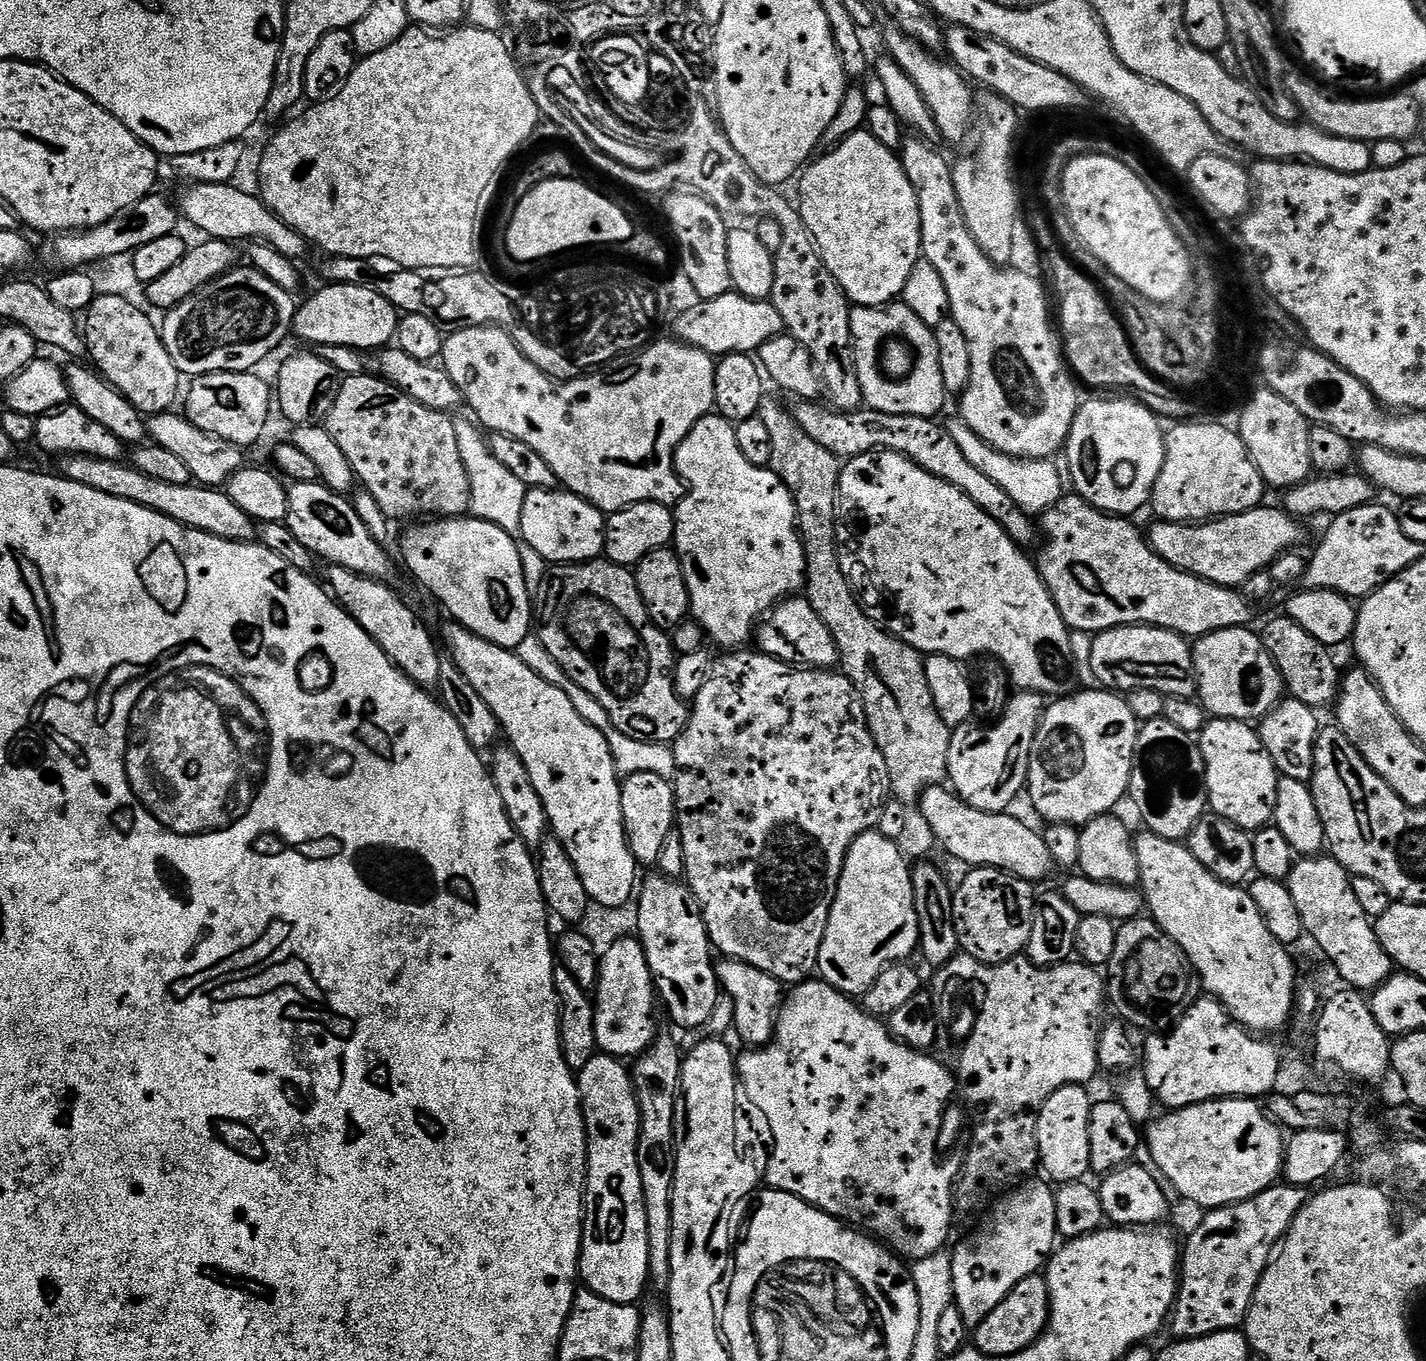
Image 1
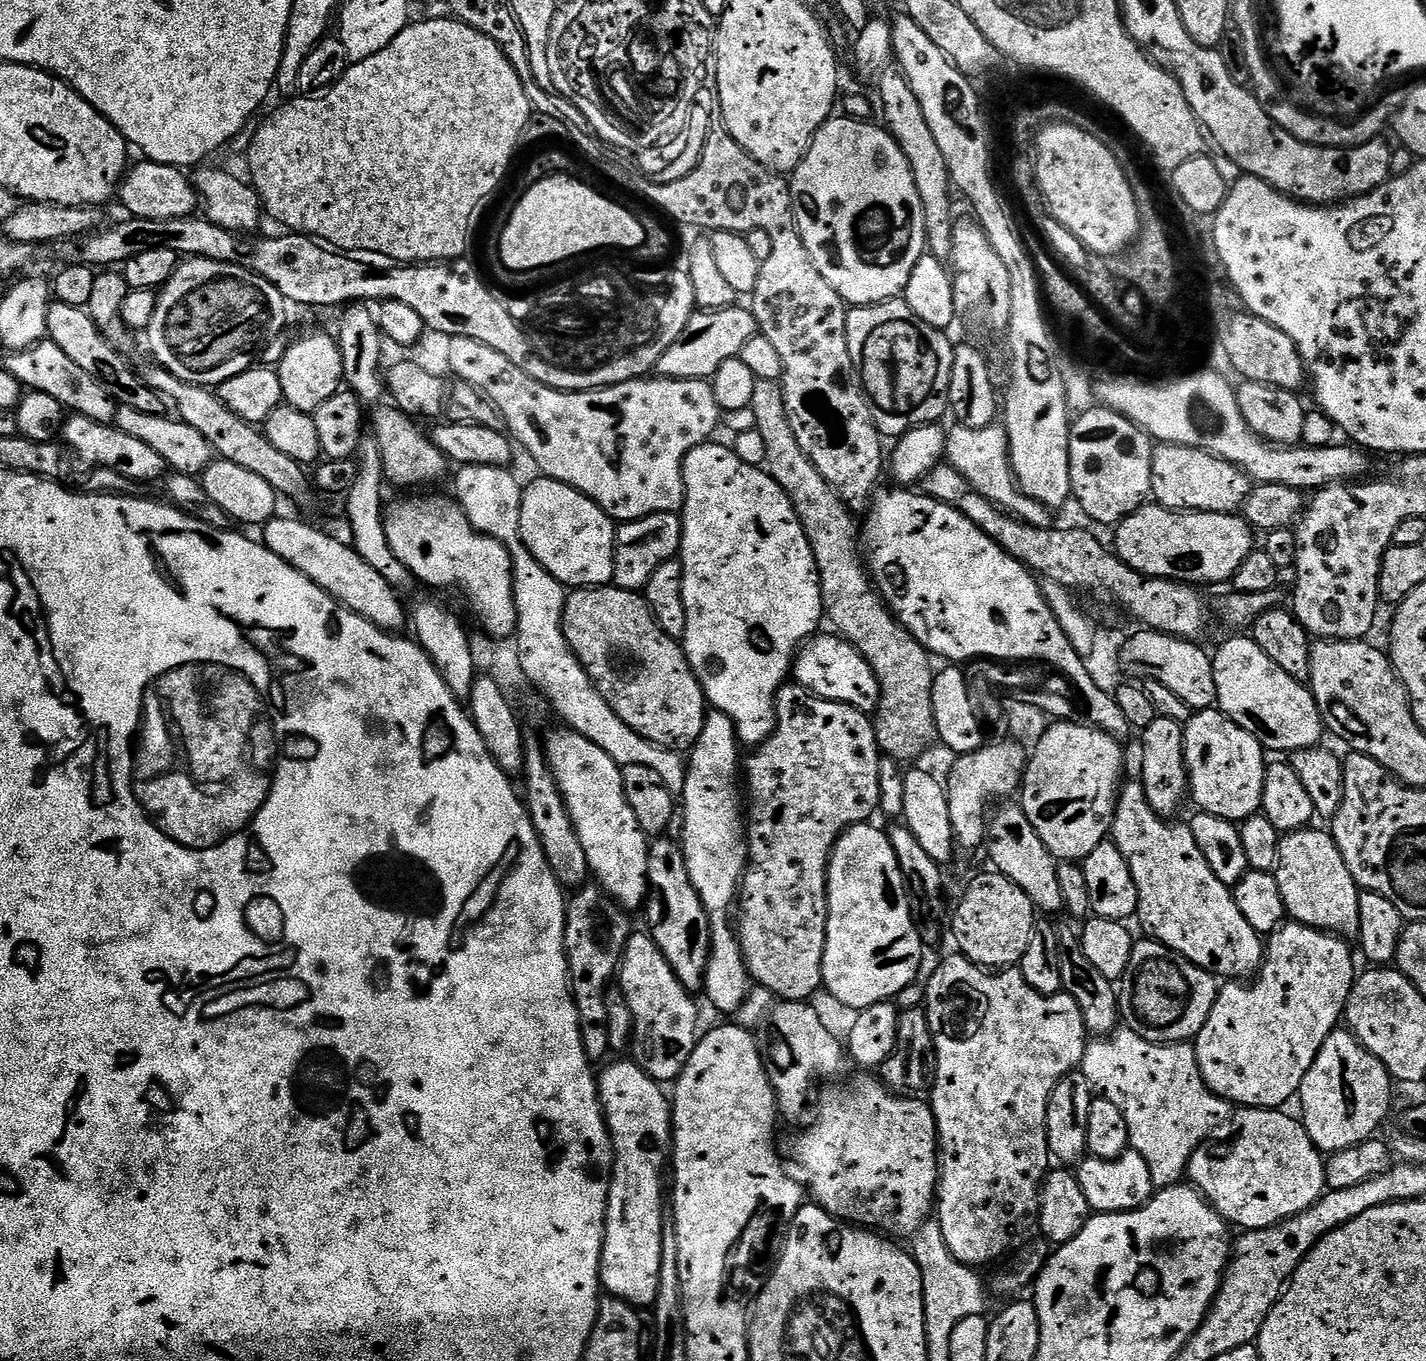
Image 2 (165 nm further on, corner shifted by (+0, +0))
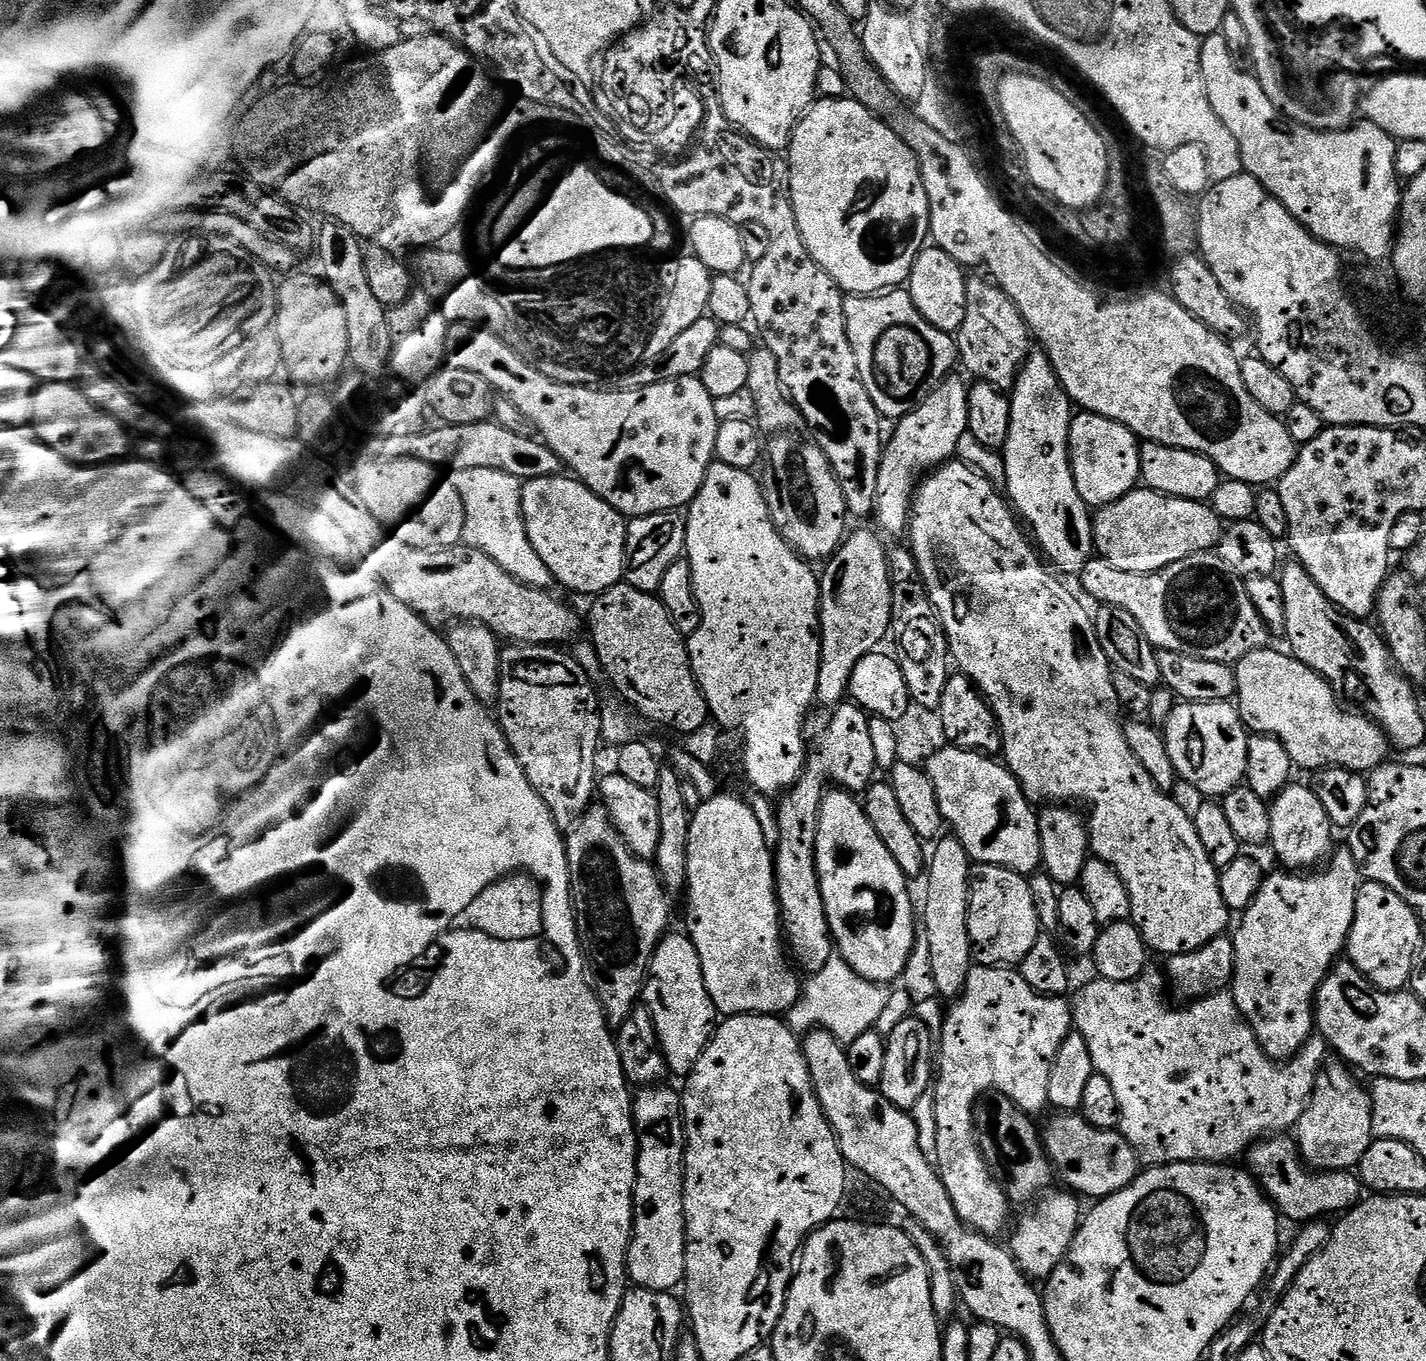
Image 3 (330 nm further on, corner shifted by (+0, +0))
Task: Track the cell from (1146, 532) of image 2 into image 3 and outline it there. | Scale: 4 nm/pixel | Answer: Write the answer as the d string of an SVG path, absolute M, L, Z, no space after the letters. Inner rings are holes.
M1140 486L1094 516L1094 548L1110 566L1151 574L1219 545L1222 521L1211 503L1164 496Z

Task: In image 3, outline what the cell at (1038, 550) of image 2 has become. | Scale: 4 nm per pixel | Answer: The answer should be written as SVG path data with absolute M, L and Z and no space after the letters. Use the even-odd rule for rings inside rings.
M1215 551L1199 552L1190 558L1182 558L1182 562L1174 562L1151 574L1118 570L1102 558L1093 558L1086 562L1078 574L1078 580L1094 599L1101 600L1101 605L1126 610L1126 614L1134 618L1140 633L1161 653L1173 652L1179 656L1232 666L1237 660L1246 658L1246 654L1269 647L1270 633L1258 610L1254 610L1254 602L1250 602L1244 580L1230 574Z

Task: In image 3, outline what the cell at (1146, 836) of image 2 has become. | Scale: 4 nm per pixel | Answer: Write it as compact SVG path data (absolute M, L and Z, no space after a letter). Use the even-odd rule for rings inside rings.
M949 462L941 464L931 474L923 477L912 501L910 513L912 544L910 543L910 551L912 557L916 560L916 565L920 567L920 578L928 588L928 597L931 598L933 606L936 607L940 622L944 626L944 635L948 638L951 659L954 661L955 667L956 664L960 667L957 669L976 685L981 696L992 707L992 713L996 715L996 720L1000 723L1003 759L1006 761L1012 775L1020 781L1020 786L1024 789L1024 795L1028 797L1029 801L1048 800L1044 802L1055 802L1060 806L1068 806L1073 803L1071 800L1077 800L1080 804L1089 804L1092 807L1092 813L1086 816L1091 855L1095 859L1106 861L1122 878L1132 907L1130 919L1142 934L1142 938L1149 949L1153 953L1165 952L1165 957L1168 958L1199 952L1207 948L1209 942L1215 940L1218 936L1225 935L1226 932L1224 927L1228 924L1230 911L1222 898L1222 890L1220 889L1221 873L1210 858L1210 854L1206 854L1206 846L1202 846L1202 838L1198 838L1195 819L1189 813L1187 816L1171 800L1173 797L1169 793L1161 792L1158 786L1154 786L1150 774L1146 774L1146 770L1132 752L1132 747L1128 744L1127 738L1124 737L1121 721L1116 721L1116 715L1121 715L1122 709L1114 694L1114 682L1112 681L1114 669L1108 663L1108 658L1100 645L1100 639L1096 637L1093 613L1091 611L1088 613L1080 605L1079 598L1074 593L1068 592L1067 586L1062 581L1055 580L1051 576L1053 573L1046 566L1046 569L1044 569L1043 564L1040 562L1041 557L1034 548L1032 550L1028 546L1027 540L1020 532L1019 526L1016 525L1017 517L1010 509L1009 501L1001 493L1000 497L996 493L996 488L997 485L992 480L984 476L983 473L976 471L972 465L963 462ZM932 552L934 555L948 560L953 574L956 575L957 586L964 588L965 594L968 595L968 604L964 600L959 600L946 585L940 584L940 568L936 565Z

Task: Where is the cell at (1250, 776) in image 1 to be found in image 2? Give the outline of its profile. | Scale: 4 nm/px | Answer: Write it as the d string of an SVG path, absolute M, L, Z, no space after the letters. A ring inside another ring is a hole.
M1200 710L1183 725L1184 761L1188 767L1188 787L1191 799L1196 799L1196 808L1209 812L1218 818L1243 822L1249 816L1261 811L1260 803L1264 793L1264 769L1266 749L1259 738L1238 726L1230 717L1219 710Z

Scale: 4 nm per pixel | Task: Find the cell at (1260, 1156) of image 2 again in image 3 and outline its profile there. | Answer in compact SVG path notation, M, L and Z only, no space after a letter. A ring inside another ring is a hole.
M1276 1134L1271 1138L1261 1139L1253 1143L1246 1153L1247 1171L1285 1221L1286 1219L1300 1220L1299 1222L1319 1220L1327 1217L1328 1212L1343 1214L1360 1203L1362 1185L1355 1171L1324 1170L1319 1174L1313 1174L1300 1154L1297 1141L1292 1138L1287 1140L1288 1138L1287 1135Z

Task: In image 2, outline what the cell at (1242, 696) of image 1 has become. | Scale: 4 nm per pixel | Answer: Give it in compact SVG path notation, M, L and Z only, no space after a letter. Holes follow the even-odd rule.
M1240 634L1237 640L1228 640L1212 656L1212 673L1216 687L1216 704L1219 711L1242 726L1250 734L1259 738L1265 749L1291 754L1301 750L1312 750L1317 747L1320 735L1325 735L1326 725L1320 718L1320 707L1312 697L1312 689L1307 683L1290 678L1247 635Z

